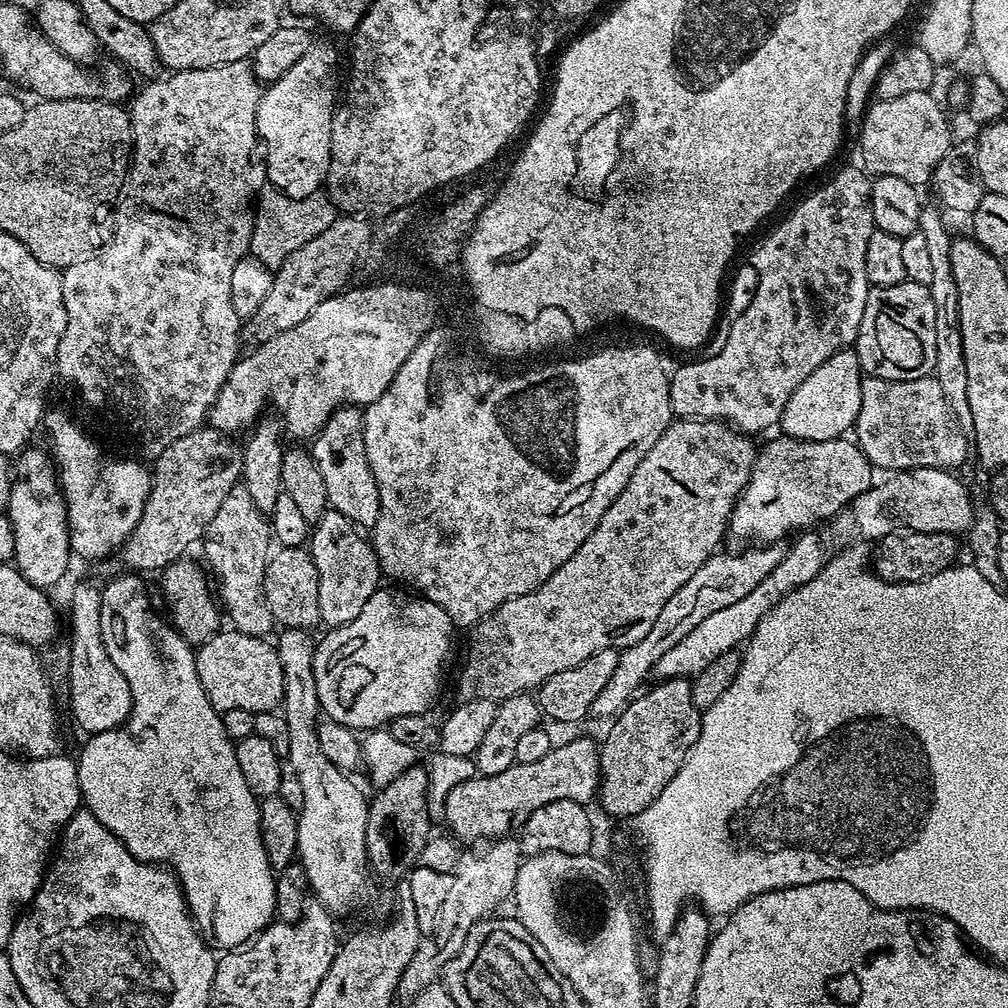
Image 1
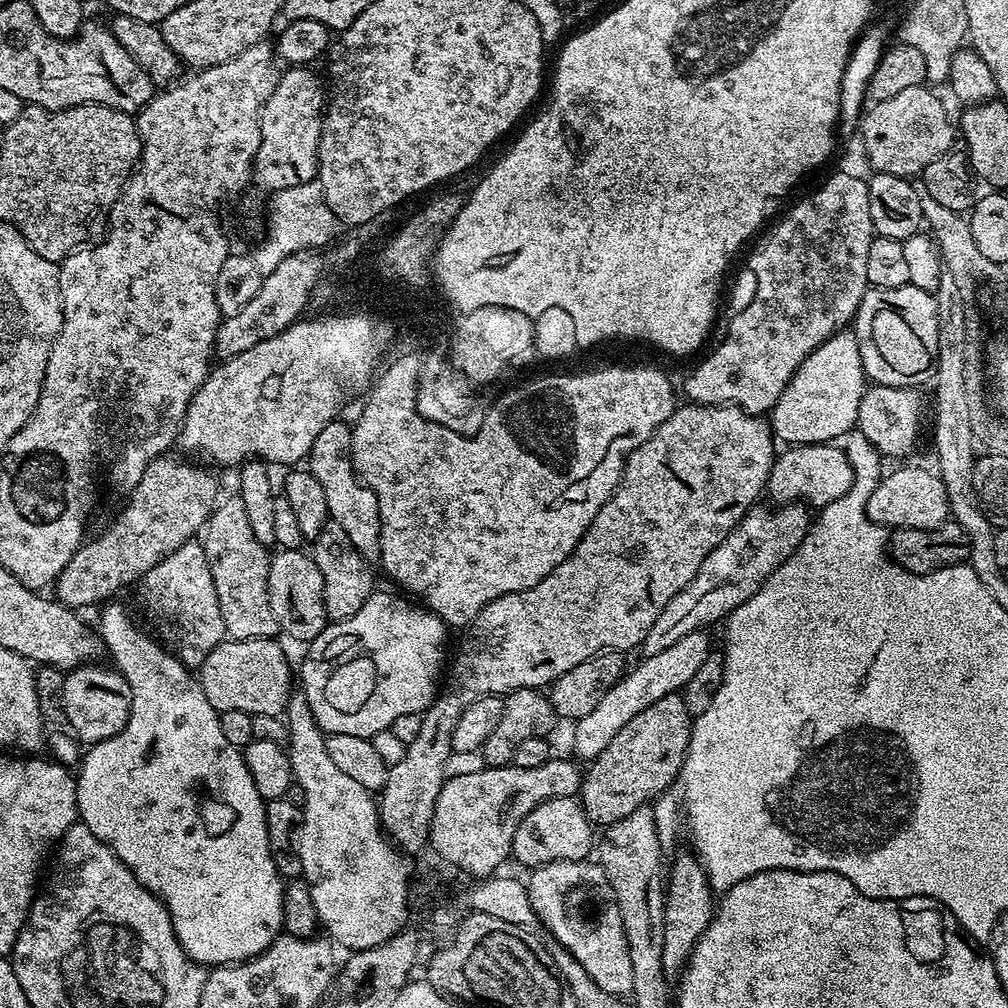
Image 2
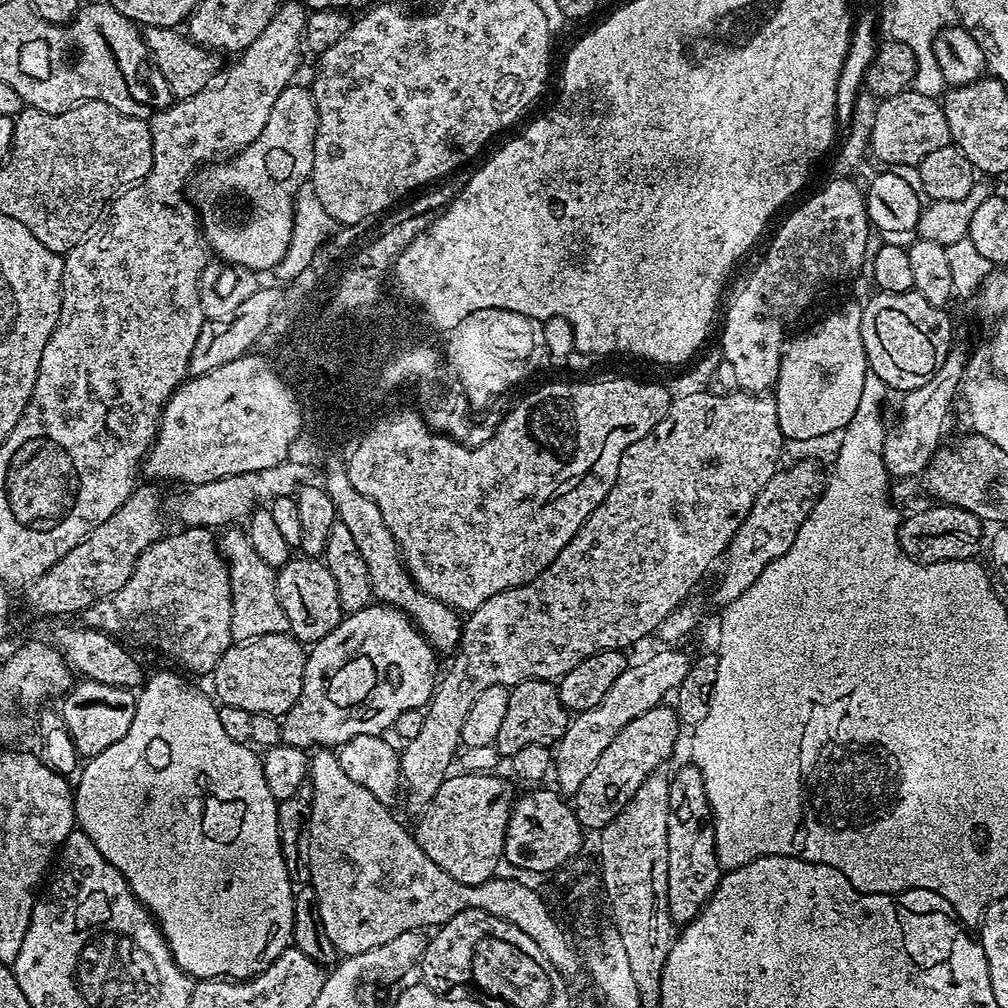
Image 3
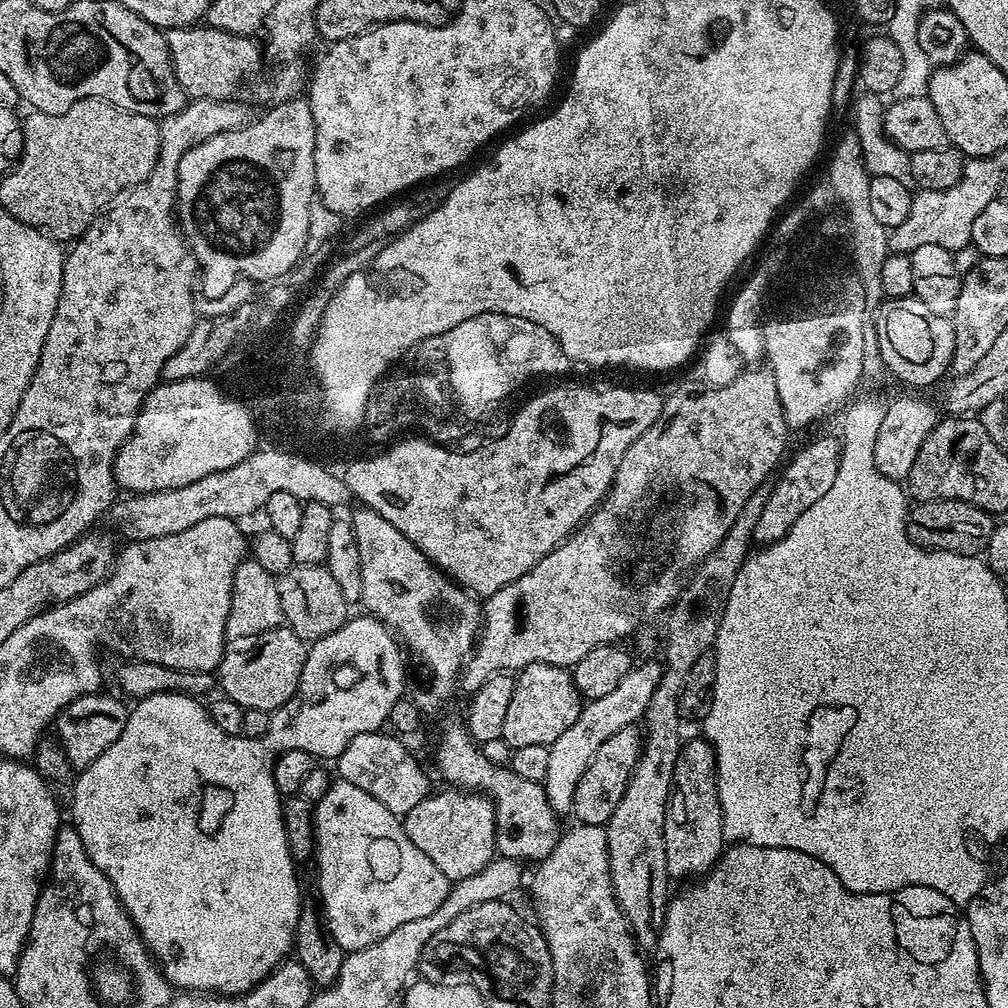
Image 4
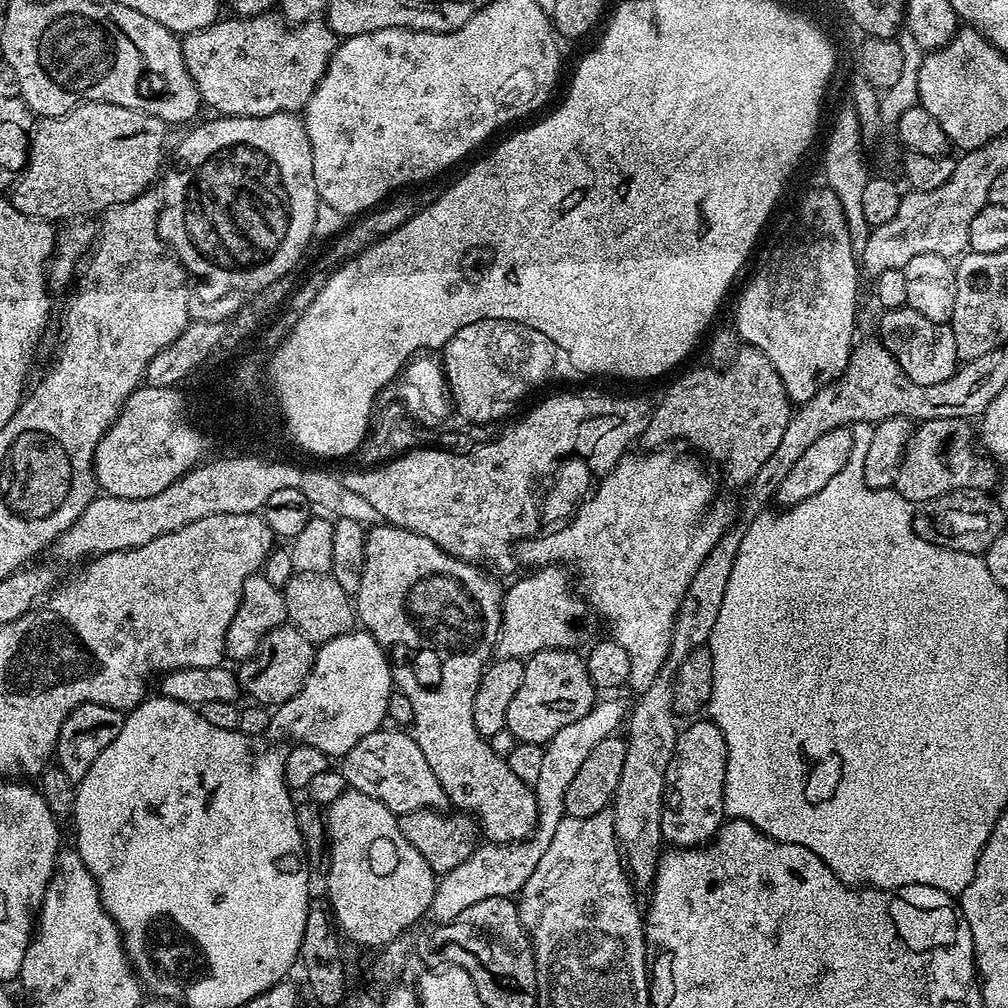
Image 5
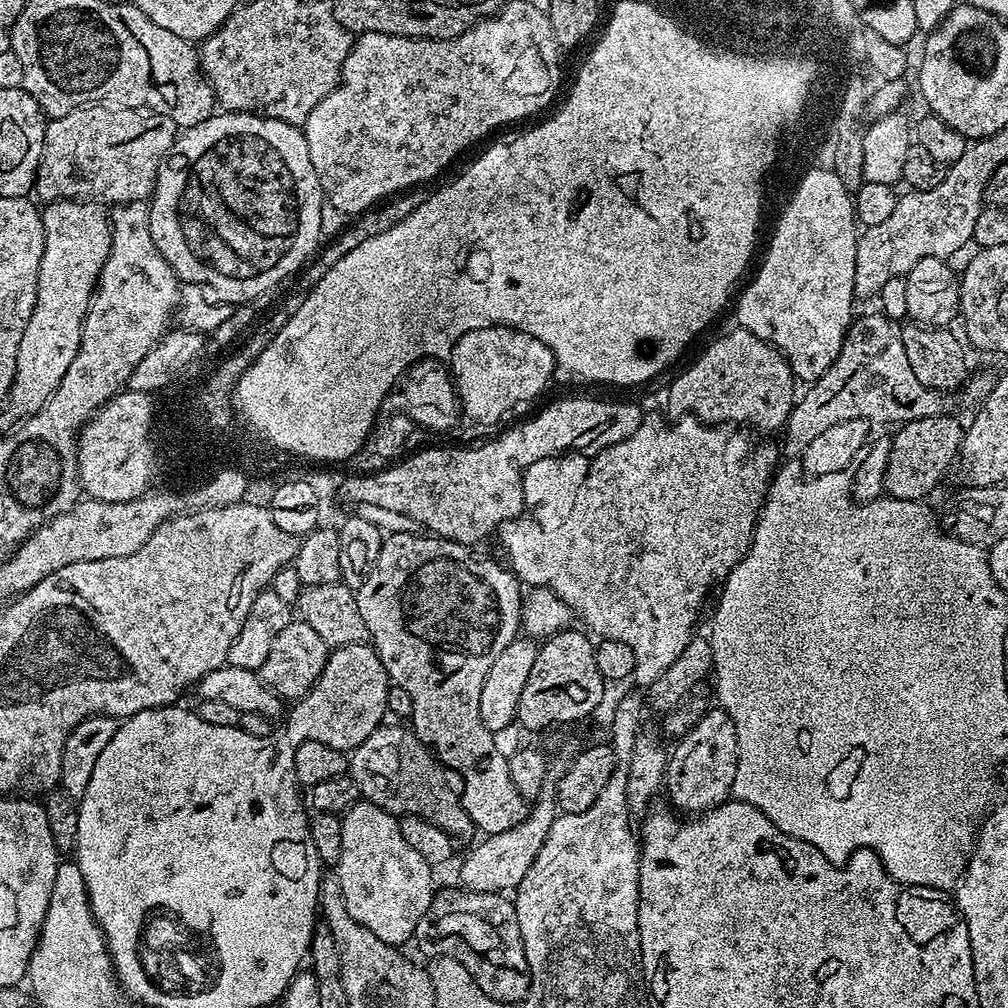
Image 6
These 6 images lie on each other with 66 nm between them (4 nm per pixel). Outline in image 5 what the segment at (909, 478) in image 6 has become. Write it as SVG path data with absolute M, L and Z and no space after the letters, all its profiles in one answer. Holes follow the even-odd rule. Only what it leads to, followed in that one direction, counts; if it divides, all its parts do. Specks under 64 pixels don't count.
M934 418L917 423L910 442L904 451L902 462L898 466L898 474L894 485L896 492L902 494L902 498L906 498L911 505L924 506L948 492L968 489L992 490L992 487L996 484L997 461L989 458L978 447L973 425L972 428L970 425L971 423L968 420L962 418Z

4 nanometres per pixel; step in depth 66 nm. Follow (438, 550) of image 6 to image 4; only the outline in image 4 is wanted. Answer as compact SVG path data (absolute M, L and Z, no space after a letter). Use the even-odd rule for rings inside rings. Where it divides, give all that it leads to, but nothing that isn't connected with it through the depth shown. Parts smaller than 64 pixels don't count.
M360 506L353 516L350 516L350 523L354 534L356 535L356 541L358 542L358 558L362 558L362 594L360 595L362 601L362 608L367 615L375 617L380 620L381 623L389 629L389 631L395 633L401 645L411 655L416 655L426 667L432 671L432 680L424 680L420 684L420 689L414 693L414 699L416 705L420 708L421 713L428 714L428 712L436 712L448 699L452 696L452 691L457 691L458 681L460 679L461 671L468 659L472 655L472 650L476 646L476 641L480 635L482 627L482 604L479 599L473 593L463 589L451 576L444 575L439 568L436 567L432 561L426 558L426 554L418 546L414 546L414 542L410 542L410 538L406 538L406 534L402 534L402 530L398 530L394 526L390 526L390 522L386 522L386 518L382 518L382 514L378 514L374 509L367 506ZM467 727L448 728L436 744L436 768L445 785L456 790L478 792L492 801L496 811L496 850L501 857L517 862L539 862L554 850L562 835L561 821L546 798L543 783L514 774L511 767L486 758Z

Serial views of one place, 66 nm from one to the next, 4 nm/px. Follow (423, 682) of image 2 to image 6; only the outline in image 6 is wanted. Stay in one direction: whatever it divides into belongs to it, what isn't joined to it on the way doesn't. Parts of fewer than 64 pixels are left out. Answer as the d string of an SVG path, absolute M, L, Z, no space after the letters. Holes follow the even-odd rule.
M347 644L333 649L311 690L295 701L289 707L290 712L286 712L270 734L260 740L283 741L292 751L304 741L314 741L330 746L331 749L350 752L383 723L384 713L387 711L385 704L389 683L380 656L371 645Z

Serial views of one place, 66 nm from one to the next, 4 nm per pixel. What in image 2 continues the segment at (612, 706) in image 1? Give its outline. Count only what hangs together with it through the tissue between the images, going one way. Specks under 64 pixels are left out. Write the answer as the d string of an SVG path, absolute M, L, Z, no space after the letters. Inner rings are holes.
M784 502L777 512L767 512L761 506L754 506L743 516L740 524L720 543L710 550L706 562L694 574L694 578L670 602L666 602L666 610L654 618L654 626L646 634L642 645L644 656L658 654L658 650L666 650L666 646L674 646L678 638L686 638L686 634L701 631L704 624L712 624L715 620L723 621L742 602L751 598L760 586L782 566L798 550L798 546L808 533L810 523L809 509L800 502Z

